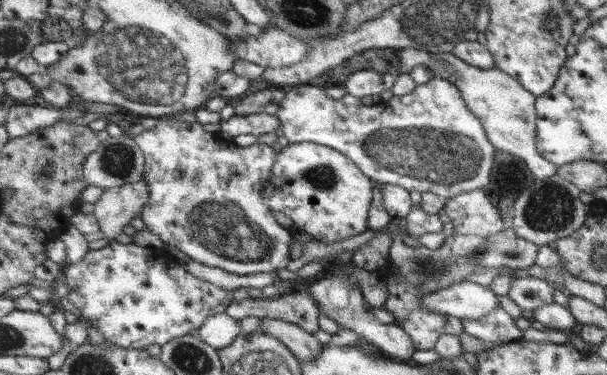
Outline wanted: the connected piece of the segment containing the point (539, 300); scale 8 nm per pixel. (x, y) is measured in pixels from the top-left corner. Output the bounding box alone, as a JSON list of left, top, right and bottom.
[508,274,555,314]

